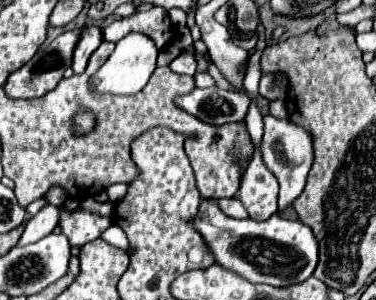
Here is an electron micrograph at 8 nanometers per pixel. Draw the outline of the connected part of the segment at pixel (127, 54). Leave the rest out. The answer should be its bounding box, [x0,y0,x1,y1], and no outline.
[90,33,158,95]

